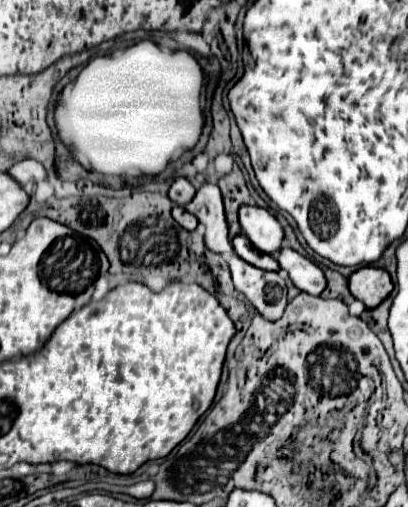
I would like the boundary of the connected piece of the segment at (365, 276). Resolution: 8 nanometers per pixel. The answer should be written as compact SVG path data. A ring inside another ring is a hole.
M368 265L348 277L348 287L356 299L360 299L368 309L374 309L390 295L392 279L386 269Z

